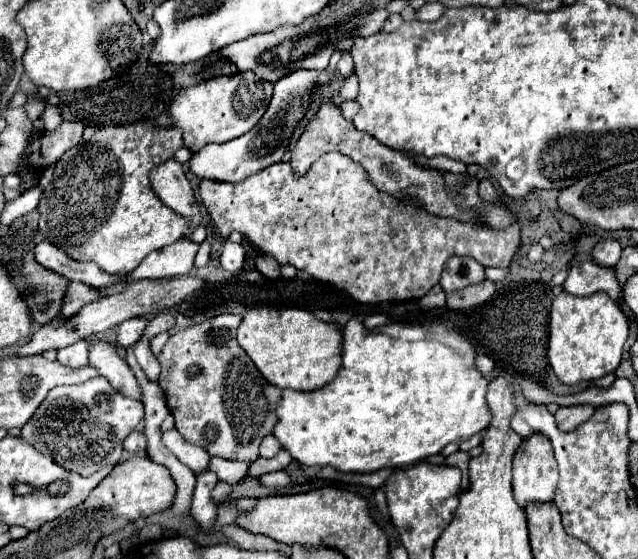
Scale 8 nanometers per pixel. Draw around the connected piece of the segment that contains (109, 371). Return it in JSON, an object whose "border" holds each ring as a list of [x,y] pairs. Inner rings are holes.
{"border":[[[88,340],[88,360],[90,366],[98,370],[100,376],[104,376],[114,390],[128,394],[132,398],[140,398],[138,382],[128,368],[126,360],[122,360],[114,348],[114,344],[106,340]]]}

